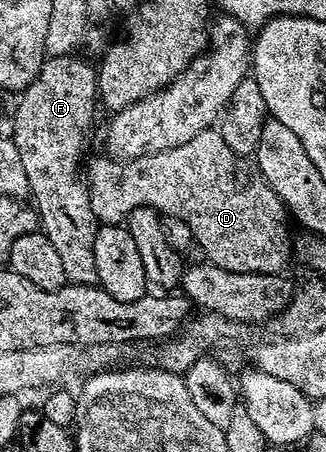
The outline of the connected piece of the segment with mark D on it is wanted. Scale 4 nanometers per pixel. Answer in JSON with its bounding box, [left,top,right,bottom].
[86,130,294,275]

